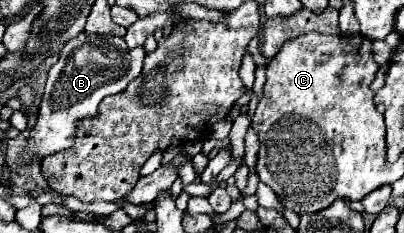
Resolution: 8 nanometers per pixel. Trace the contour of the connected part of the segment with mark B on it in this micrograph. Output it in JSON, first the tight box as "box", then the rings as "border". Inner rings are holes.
{"box":[23,32,147,162],"border":[[[83,32],[81,36],[69,40],[69,44],[65,44],[61,50],[57,64],[49,70],[45,94],[39,104],[37,124],[27,142],[27,154],[23,154],[23,162],[41,160],[53,152],[71,148],[79,120],[97,116],[97,108],[105,96],[123,92],[129,80],[141,72],[145,54],[147,52],[143,46],[127,48],[125,38],[121,36],[89,36]],[[125,64],[127,72],[121,72]]]}

